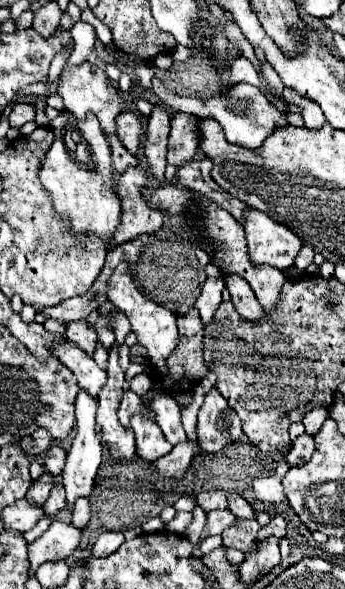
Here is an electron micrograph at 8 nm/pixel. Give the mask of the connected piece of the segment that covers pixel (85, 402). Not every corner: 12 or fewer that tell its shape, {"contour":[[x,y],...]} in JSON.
{"contour":[[76,398],[78,434],[62,484],[66,508],[94,490],[102,462],[96,398]]}

